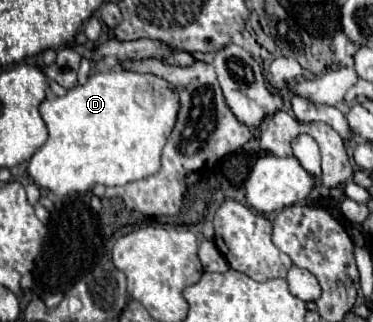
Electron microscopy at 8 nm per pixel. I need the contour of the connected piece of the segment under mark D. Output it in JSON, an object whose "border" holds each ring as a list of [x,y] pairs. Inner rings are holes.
{"border":[[[99,71],[89,77],[85,85],[77,85],[67,91],[65,97],[49,97],[39,107],[41,117],[49,129],[45,145],[29,159],[29,175],[39,187],[53,191],[55,195],[85,193],[93,185],[125,185],[137,179],[145,179],[159,171],[161,151],[171,135],[179,115],[177,89],[153,73],[137,71]]]}

